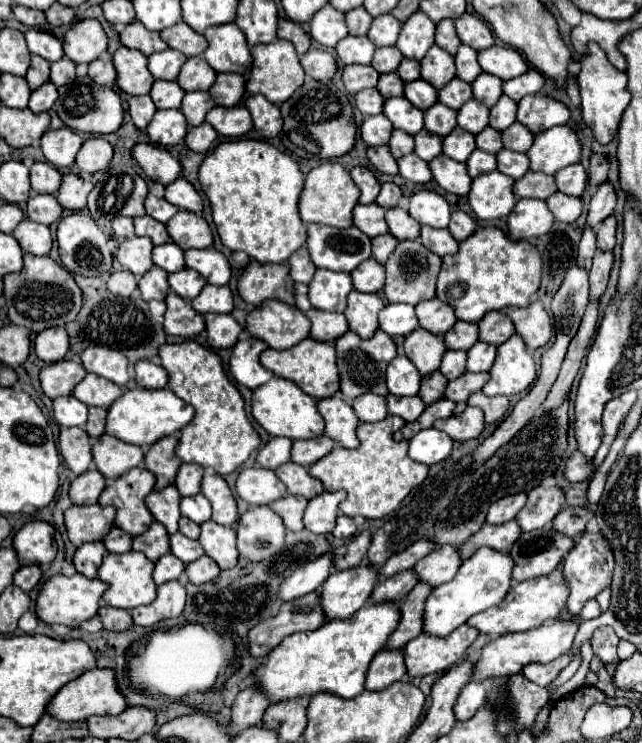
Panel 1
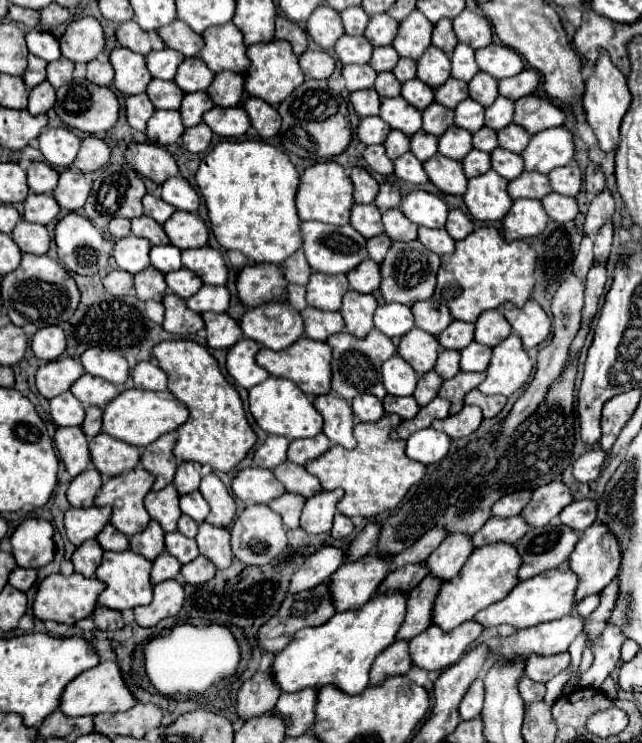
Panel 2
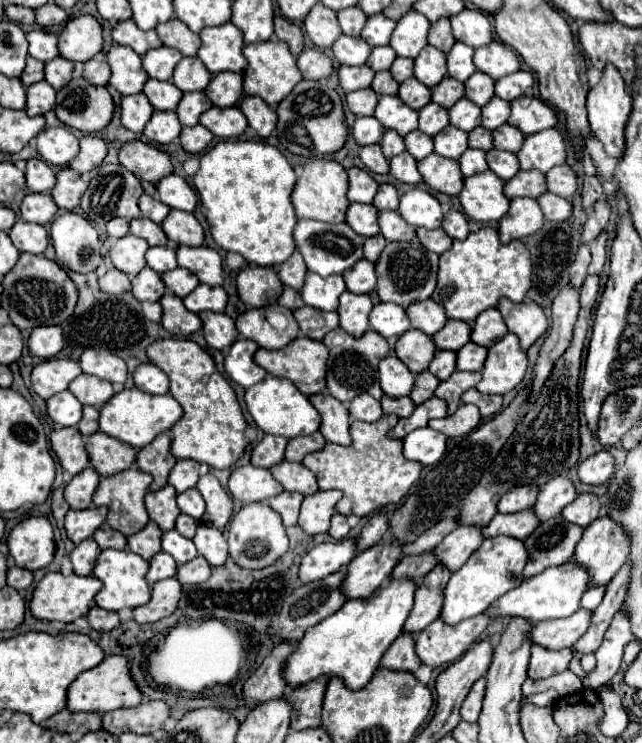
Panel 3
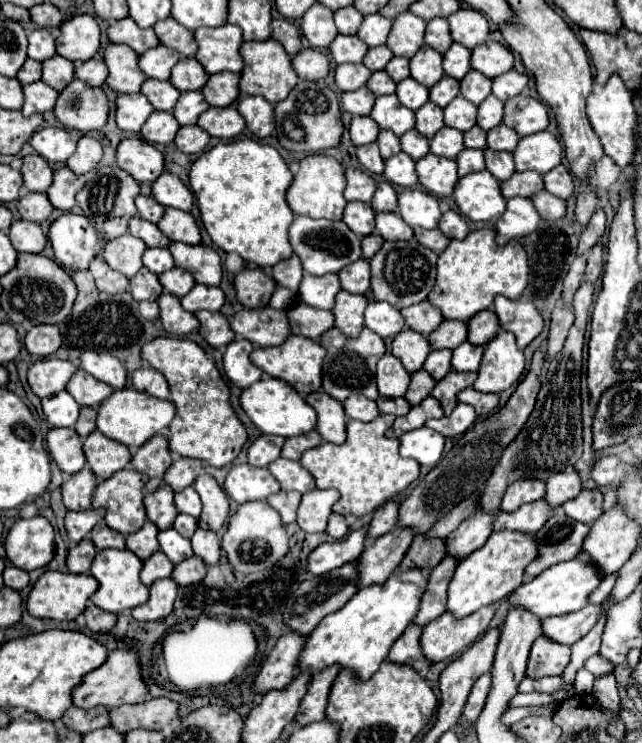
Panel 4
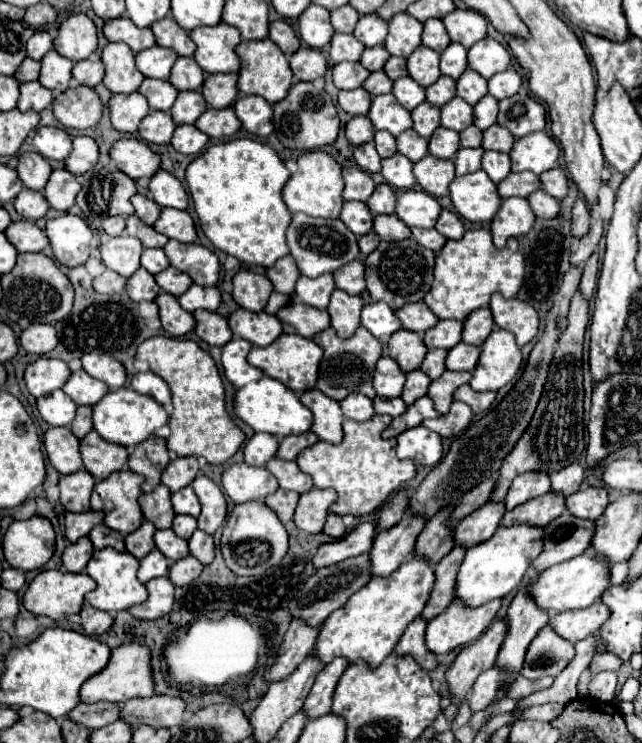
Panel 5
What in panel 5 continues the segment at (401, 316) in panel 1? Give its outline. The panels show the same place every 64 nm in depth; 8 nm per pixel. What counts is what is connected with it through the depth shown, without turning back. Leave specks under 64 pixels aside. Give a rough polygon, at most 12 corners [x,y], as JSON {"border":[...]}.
{"border":[[388,304],[362,308],[360,324],[376,338],[400,330]]}

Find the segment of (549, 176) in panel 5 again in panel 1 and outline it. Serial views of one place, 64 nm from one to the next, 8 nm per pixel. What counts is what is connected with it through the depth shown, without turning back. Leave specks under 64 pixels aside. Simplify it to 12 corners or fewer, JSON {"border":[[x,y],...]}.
{"border":[[570,164],[554,174],[556,186],[568,196],[582,196],[586,170]]}

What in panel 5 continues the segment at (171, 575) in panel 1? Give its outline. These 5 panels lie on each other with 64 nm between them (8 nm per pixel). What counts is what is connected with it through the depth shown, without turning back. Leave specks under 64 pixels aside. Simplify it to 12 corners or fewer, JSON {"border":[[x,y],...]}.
{"border":[[152,550],[140,560],[138,580],[146,584],[152,578],[168,574],[166,558]]}

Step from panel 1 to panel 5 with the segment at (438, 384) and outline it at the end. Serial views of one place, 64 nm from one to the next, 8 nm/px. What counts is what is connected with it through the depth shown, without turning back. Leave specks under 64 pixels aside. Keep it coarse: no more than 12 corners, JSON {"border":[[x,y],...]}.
{"border":[[420,370],[406,374],[402,390],[404,404],[414,400],[428,392],[432,380]]}

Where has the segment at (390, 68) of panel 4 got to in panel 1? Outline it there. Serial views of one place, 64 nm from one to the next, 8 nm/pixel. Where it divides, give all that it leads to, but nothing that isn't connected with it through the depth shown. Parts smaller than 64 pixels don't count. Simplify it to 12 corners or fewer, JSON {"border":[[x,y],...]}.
{"border":[[408,60],[400,62],[396,70],[404,82],[420,78],[420,62]]}

